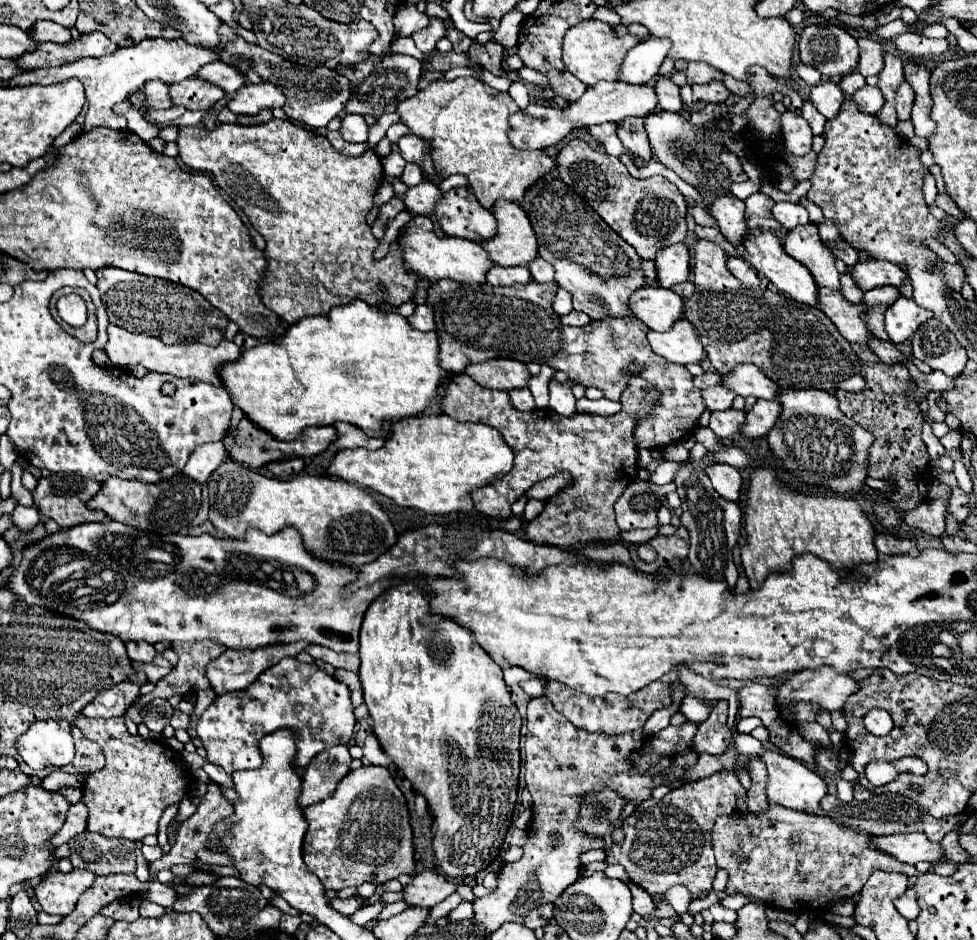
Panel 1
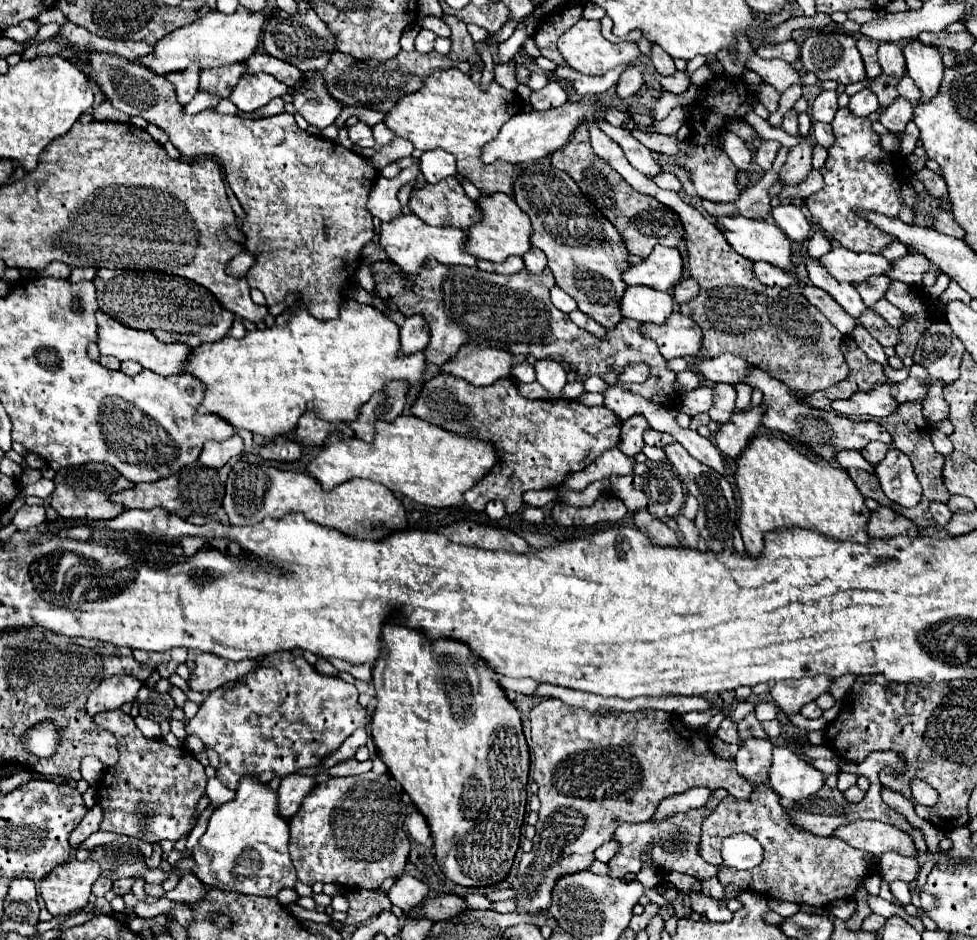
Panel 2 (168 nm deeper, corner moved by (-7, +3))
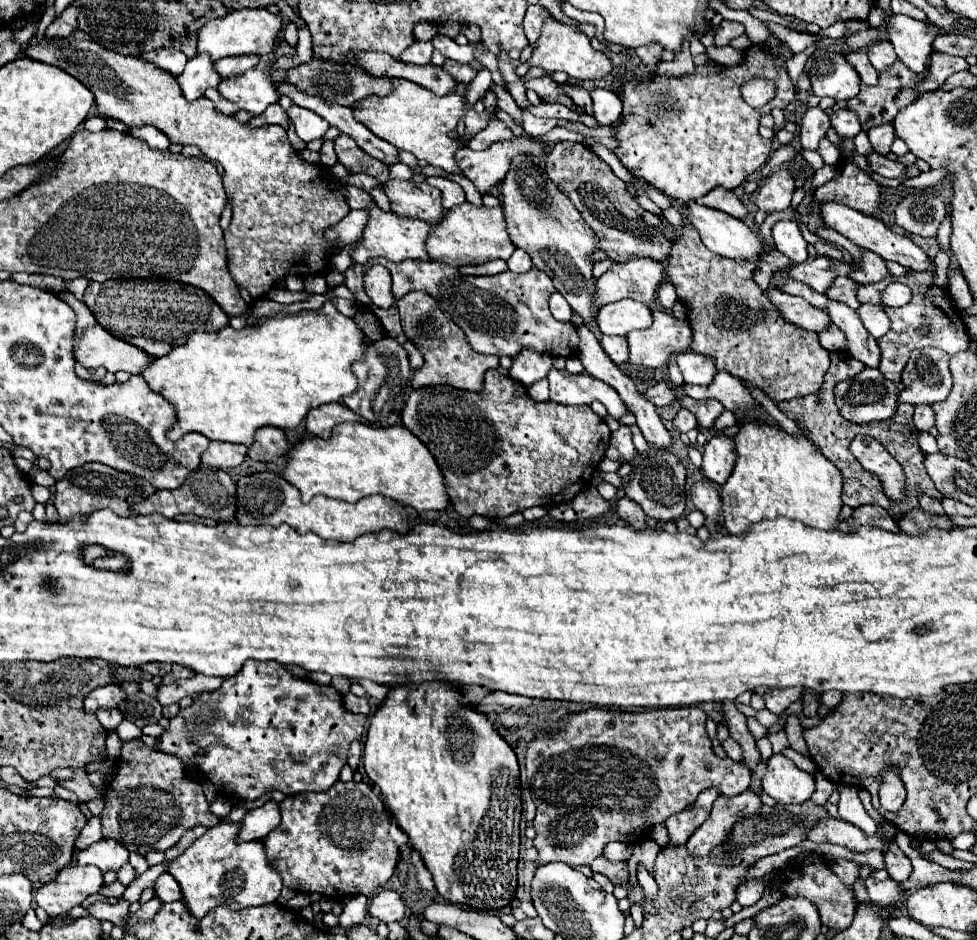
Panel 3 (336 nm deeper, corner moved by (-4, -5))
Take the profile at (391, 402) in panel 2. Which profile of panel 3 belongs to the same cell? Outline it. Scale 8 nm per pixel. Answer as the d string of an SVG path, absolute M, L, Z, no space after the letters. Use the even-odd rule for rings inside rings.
M383 337L379 341L373 341L367 347L363 359L355 361L351 369L359 381L359 387L351 395L345 395L343 403L351 411L363 415L369 421L369 425L373 425L373 427L395 425L401 417L401 409L403 409L405 397L407 397L407 383L411 379L411 367L409 367L405 349L401 349L401 345L395 339Z

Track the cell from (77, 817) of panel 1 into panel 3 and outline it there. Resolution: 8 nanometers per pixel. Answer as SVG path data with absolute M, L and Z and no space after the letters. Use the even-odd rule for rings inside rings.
M91 817L89 821L87 821L87 825L83 827L83 831L81 831L81 835L77 837L77 849L87 849L89 845L93 845L93 843L97 843L99 839L103 839L103 835L101 835L101 819L99 817Z

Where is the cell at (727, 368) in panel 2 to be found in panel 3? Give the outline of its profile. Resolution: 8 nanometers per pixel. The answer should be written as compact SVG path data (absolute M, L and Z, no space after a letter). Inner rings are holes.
M695 351L679 353L677 365L685 377L685 383L693 383L693 385L709 385L709 381L717 371L715 363L709 357L699 355Z

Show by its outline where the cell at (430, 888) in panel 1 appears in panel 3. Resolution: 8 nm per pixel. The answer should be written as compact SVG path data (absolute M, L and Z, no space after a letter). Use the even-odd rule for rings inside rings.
M381 891L375 893L369 901L369 909L367 913L383 923L391 923L391 921L401 921L405 917L405 905L401 901L401 897L395 891Z

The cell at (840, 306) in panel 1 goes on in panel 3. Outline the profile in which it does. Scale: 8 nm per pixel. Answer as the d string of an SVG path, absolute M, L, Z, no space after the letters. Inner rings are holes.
M767 289L765 295L787 323L803 327L807 331L821 331L821 327L827 327L829 323L829 315L825 311L809 307L809 303L805 303L805 299L801 297L793 297L781 289Z

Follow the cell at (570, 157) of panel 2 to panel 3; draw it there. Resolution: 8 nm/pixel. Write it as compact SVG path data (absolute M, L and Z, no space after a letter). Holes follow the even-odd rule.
M559 141L547 153L545 171L549 179L571 199L583 221L597 235L597 249L591 253L591 261L613 259L617 263L647 257L665 261L671 251L671 243L663 237L663 221L647 213L627 191L627 183L621 181L607 163L603 163L587 145Z

